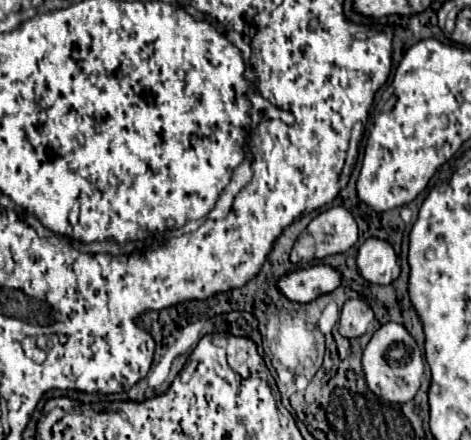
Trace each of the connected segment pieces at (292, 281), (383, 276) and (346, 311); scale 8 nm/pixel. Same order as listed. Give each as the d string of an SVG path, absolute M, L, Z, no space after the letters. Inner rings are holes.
M318 264L318 266L310 266L310 268L300 268L300 270L292 270L282 274L276 280L278 290L292 302L312 302L322 294L328 294L332 290L336 290L340 284L340 274L338 270Z
M368 238L358 248L356 264L362 278L372 284L390 284L400 274L394 248L380 238Z
M346 300L340 310L338 332L344 338L358 338L368 330L368 324L372 320L374 320L374 314L364 300Z

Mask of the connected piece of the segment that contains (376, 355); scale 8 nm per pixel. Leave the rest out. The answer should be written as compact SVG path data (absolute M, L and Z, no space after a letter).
M388 322L388 324L382 324L372 334L368 346L364 348L362 368L364 368L366 384L376 396L388 402L404 404L404 402L410 402L420 388L422 374L424 374L424 360L422 360L420 348L416 346L408 330L402 324Z

